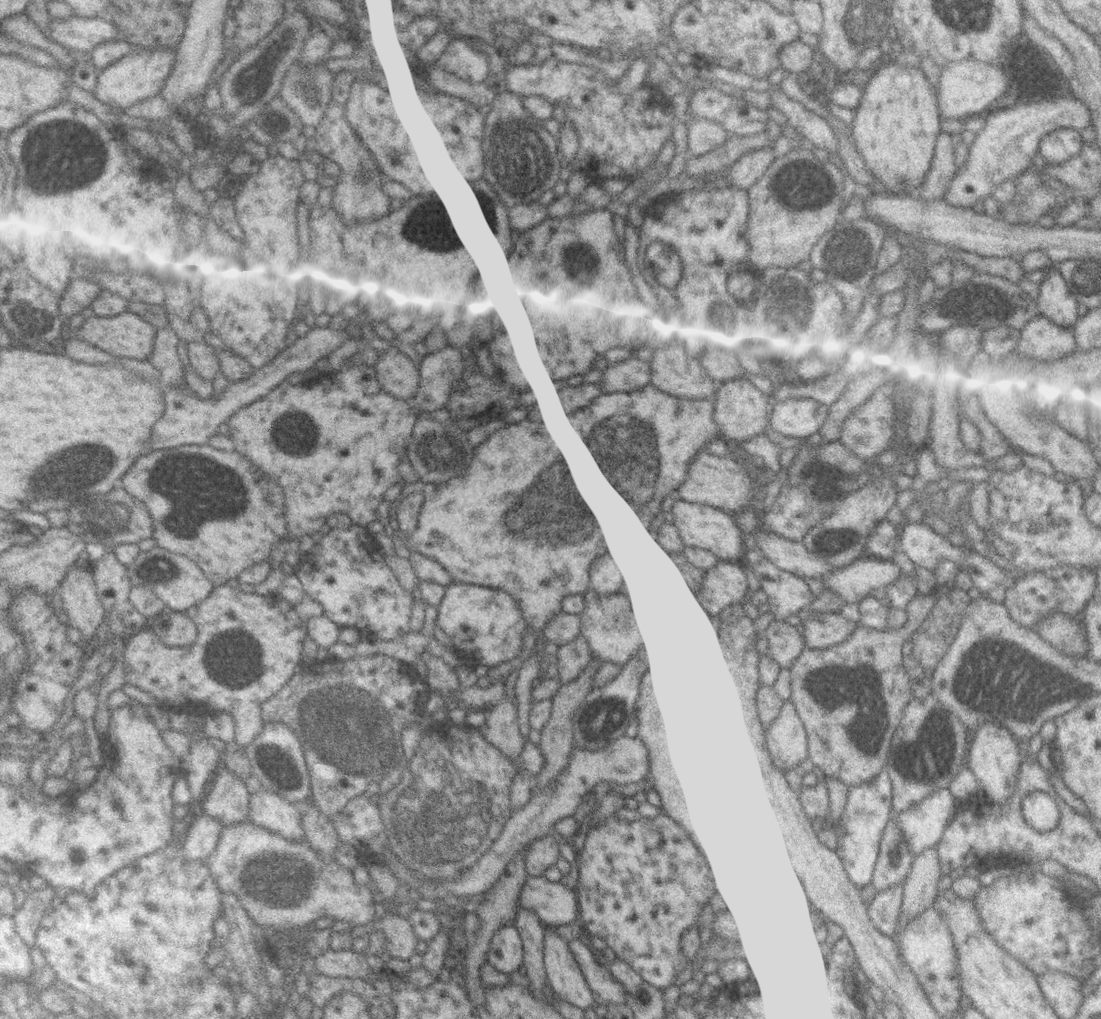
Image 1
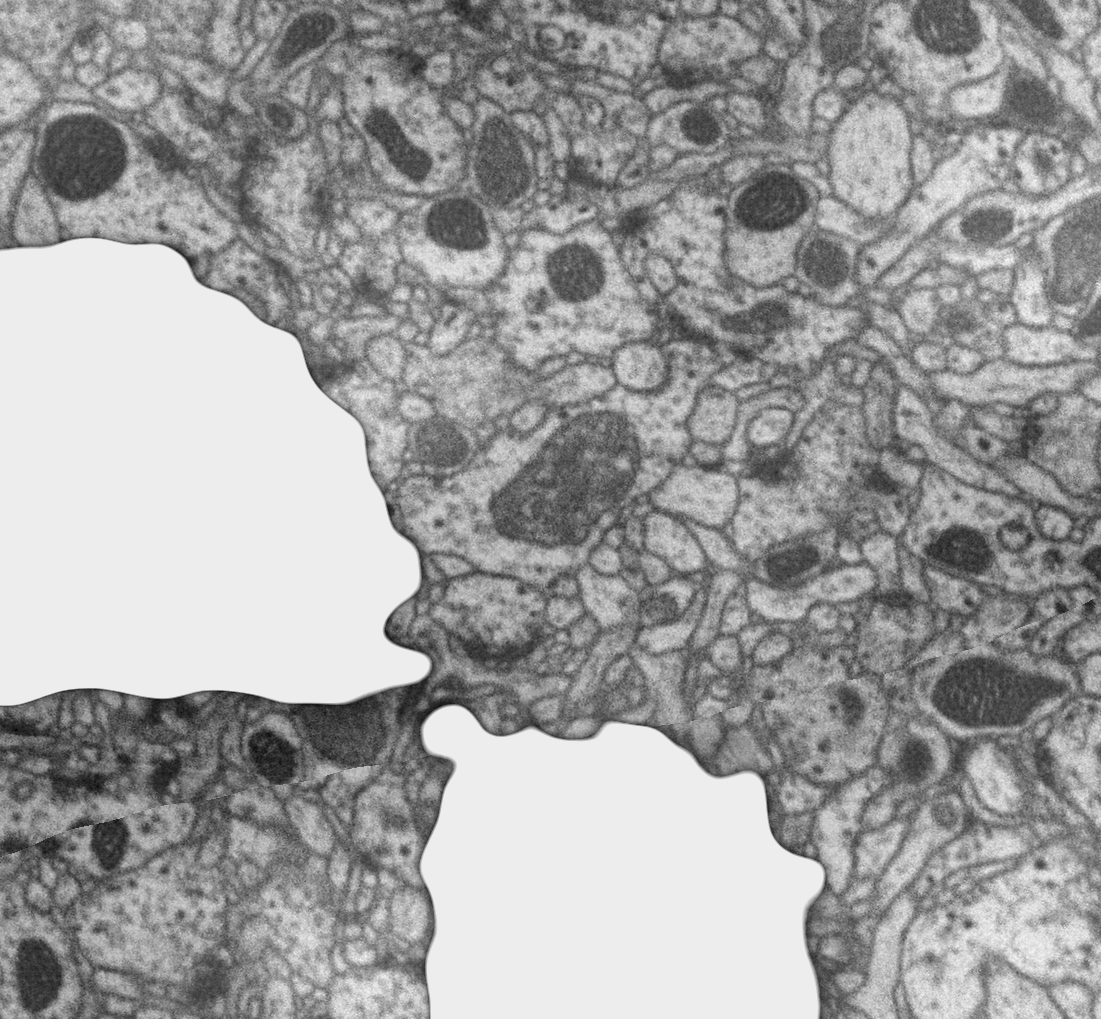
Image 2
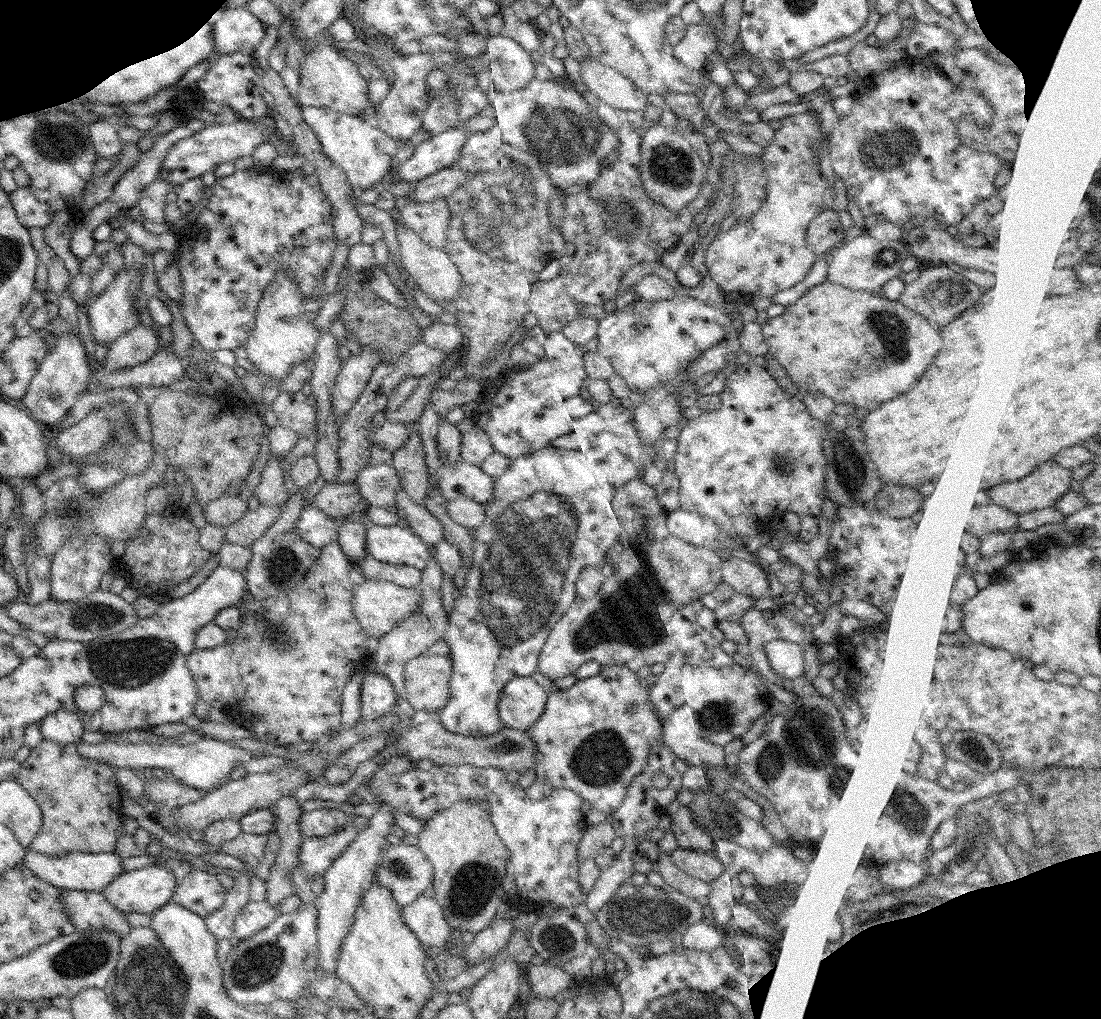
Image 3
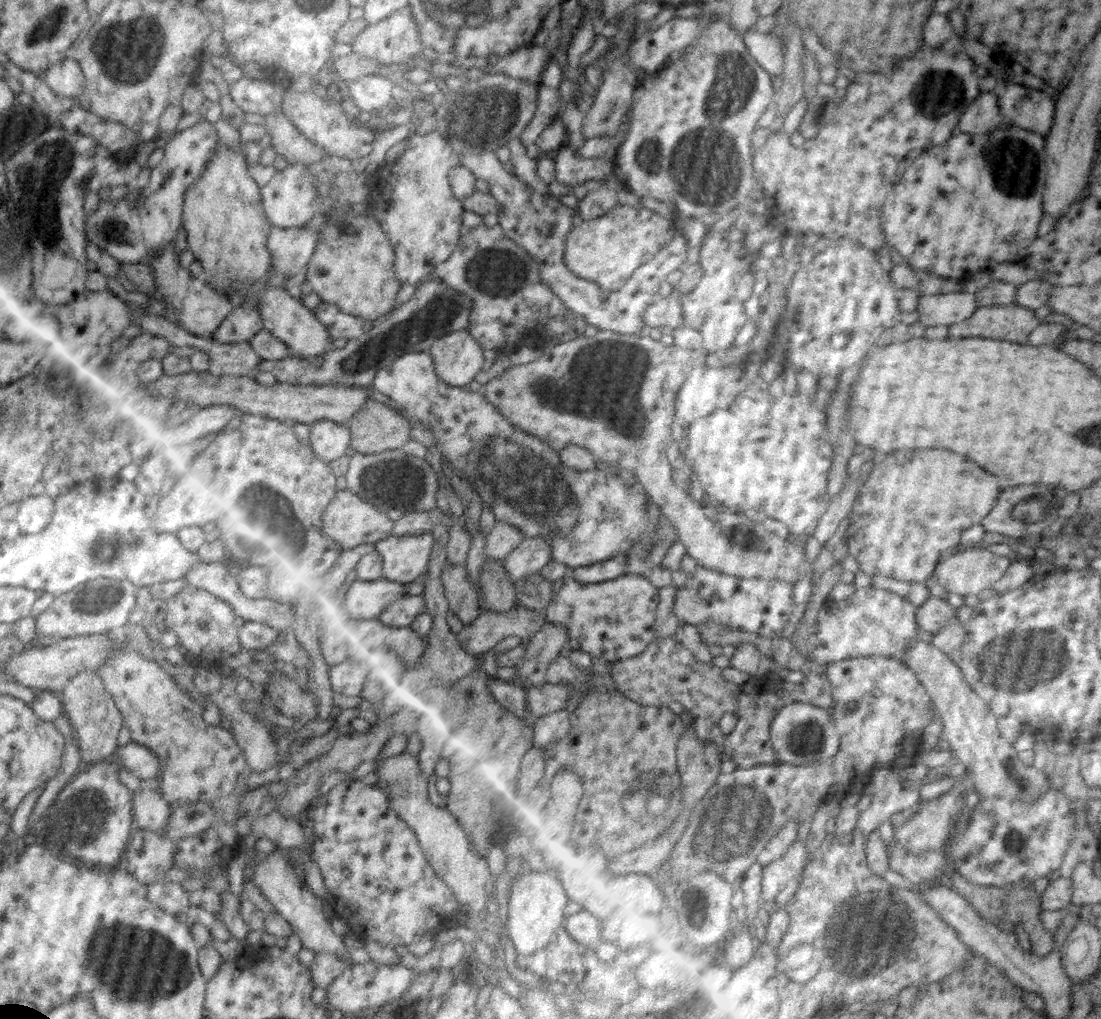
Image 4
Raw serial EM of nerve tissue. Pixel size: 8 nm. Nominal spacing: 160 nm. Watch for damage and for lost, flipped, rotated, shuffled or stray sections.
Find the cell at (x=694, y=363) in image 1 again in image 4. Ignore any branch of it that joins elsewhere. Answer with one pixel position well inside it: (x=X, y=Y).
(x=458, y=357)

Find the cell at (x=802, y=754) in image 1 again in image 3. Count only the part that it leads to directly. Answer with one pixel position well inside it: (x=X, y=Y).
(x=284, y=336)

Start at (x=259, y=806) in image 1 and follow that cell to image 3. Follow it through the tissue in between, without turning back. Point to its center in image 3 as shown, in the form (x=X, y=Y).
(x=612, y=87)

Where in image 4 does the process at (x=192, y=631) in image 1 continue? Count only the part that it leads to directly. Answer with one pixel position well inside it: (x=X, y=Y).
(x=931, y=616)

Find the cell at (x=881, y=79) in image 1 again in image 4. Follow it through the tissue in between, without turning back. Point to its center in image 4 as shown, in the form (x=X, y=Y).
(x=227, y=231)

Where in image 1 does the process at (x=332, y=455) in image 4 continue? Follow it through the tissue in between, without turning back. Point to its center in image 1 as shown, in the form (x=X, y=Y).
(x=797, y=419)

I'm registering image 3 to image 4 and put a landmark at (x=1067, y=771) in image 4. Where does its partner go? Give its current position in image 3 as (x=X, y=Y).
(x=871, y=34)

